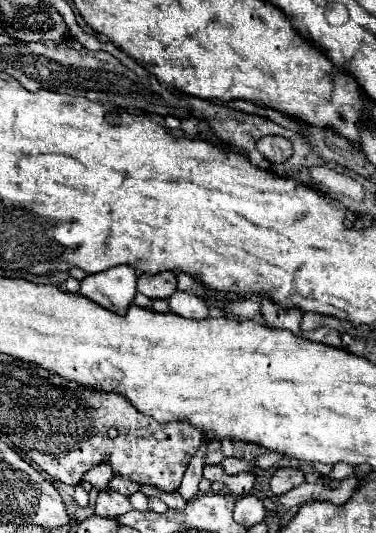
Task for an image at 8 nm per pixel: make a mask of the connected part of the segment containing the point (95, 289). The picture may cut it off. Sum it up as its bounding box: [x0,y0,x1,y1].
[81,266,137,314]

